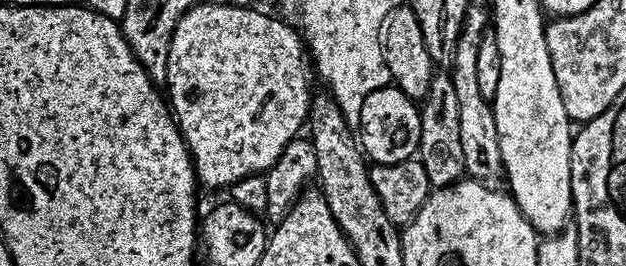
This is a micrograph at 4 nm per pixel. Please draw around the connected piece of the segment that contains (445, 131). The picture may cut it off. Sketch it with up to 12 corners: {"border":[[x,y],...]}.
{"border":[[436,72],[417,160],[435,189],[464,176],[457,87]]}

